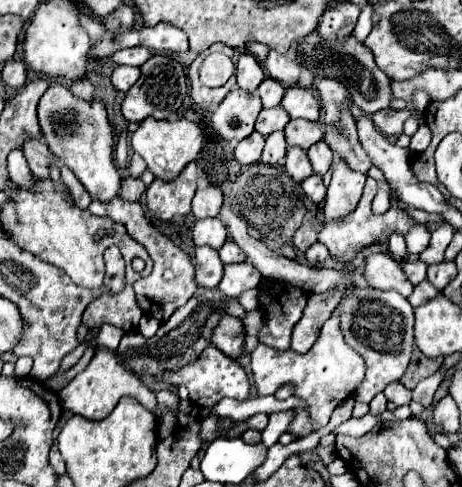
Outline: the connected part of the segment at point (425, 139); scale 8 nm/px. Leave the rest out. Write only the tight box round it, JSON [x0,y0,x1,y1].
[411,124,431,154]

